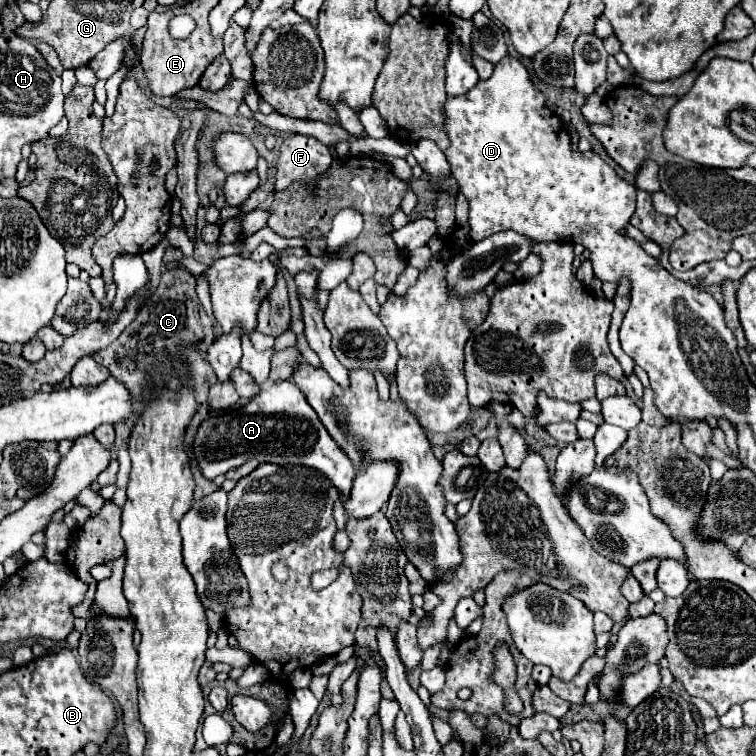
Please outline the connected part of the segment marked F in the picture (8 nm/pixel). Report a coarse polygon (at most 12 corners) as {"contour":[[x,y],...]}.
{"contour":[[290,134],[280,146],[276,190],[314,182],[332,156],[320,140]]}

